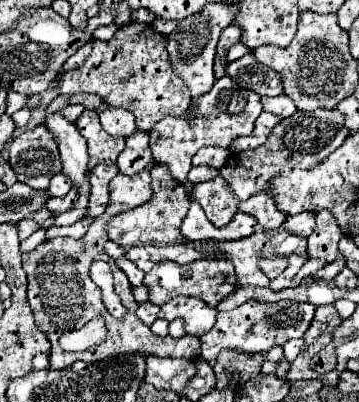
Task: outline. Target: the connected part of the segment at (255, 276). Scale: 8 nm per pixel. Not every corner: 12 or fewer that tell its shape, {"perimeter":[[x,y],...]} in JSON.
{"perimeter":[[282,226],[218,242],[236,268],[238,288],[268,286],[260,256],[302,254],[306,238]]}

